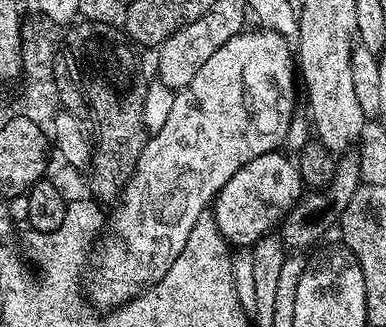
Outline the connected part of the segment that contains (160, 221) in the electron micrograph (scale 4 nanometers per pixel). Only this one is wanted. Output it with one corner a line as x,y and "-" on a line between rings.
257,27
254,33
250,31
242,31
235,34
231,39
227,39
227,43
223,43
223,47
219,47
219,51
215,51
215,55
211,55
211,59
207,59
207,63
203,63
203,67
199,67
195,79
191,79
191,83
187,83
187,87
183,87
176,94
177,97
169,105
169,110
165,113
165,122
157,129
157,134
150,136
145,142
143,151
139,155
139,163
135,163
135,171
131,175
131,179
125,184
125,192
121,194
119,200
112,206
113,218
108,218
107,229
109,225
109,234
101,241
101,246
97,249
97,266
93,269
93,282
88,282
87,297
94,301
97,305
102,305
102,310
109,311
118,305
125,305
132,297
139,297
151,285
156,285
162,277
165,277
169,268
173,266
175,259
179,257
181,252
187,247
187,238
191,235
191,227
195,227
195,223
210,208
211,202
216,197
218,191
227,183
227,179
231,179
235,175
235,171
239,171
239,167
243,167
247,163
251,163
251,159
259,159
259,155
267,155
282,148
283,142
286,140
289,132
289,126
295,120
293,114
293,73
295,77
295,57
288,49
286,38
274,33
272,29

